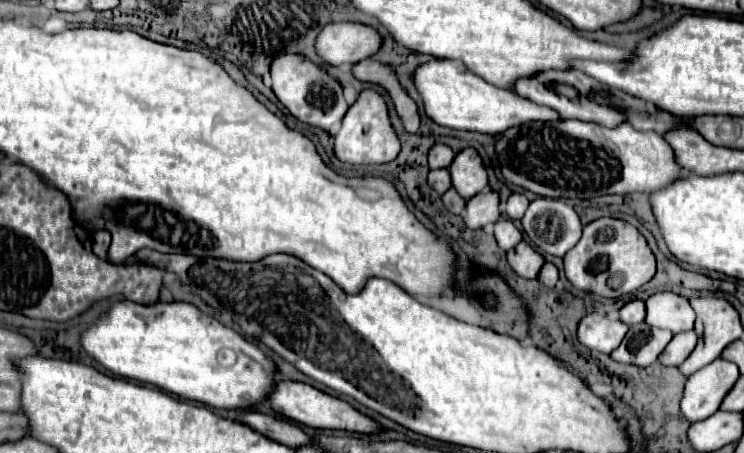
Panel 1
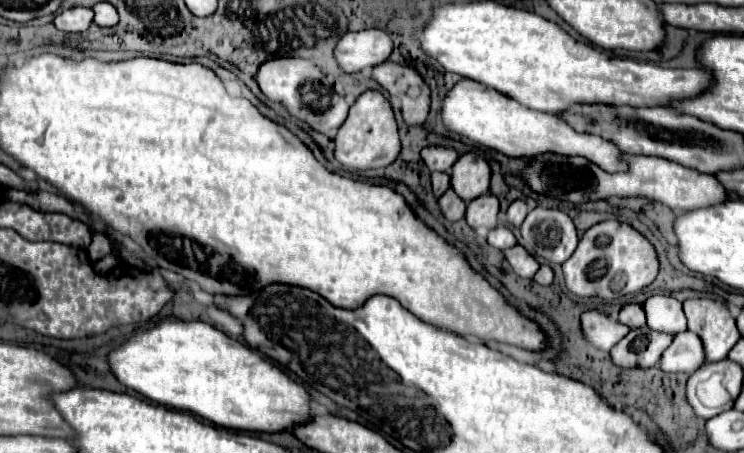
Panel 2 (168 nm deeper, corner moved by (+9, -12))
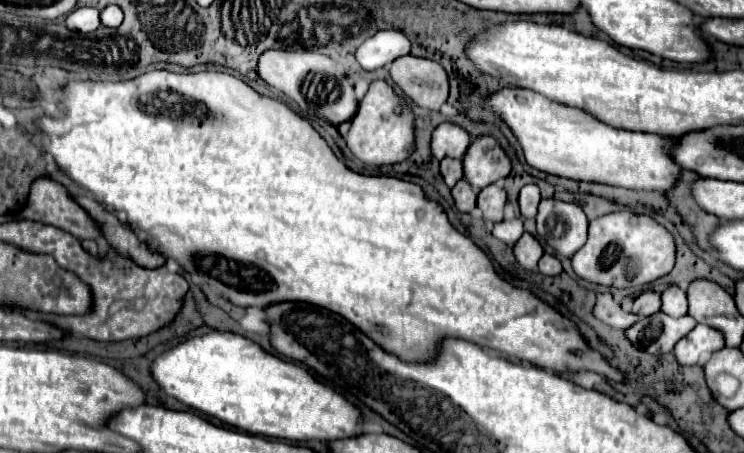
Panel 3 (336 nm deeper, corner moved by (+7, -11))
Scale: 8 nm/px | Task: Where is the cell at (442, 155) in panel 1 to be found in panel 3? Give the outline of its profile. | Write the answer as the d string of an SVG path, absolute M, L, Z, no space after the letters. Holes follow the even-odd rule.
M442 123L432 135L432 153L440 161L444 157L462 159L470 145L470 135L464 127L454 123Z

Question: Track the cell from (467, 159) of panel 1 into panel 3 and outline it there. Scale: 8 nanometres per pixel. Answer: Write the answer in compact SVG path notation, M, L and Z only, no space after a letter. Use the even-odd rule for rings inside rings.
M480 135L472 141L464 157L464 175L476 189L508 177L512 171L506 151L492 135Z

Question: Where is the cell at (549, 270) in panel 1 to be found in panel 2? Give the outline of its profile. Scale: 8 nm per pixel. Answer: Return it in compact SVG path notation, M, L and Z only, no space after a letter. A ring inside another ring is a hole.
M546 264L540 266L540 270L538 270L536 276L534 276L534 282L540 284L540 286L550 286L552 280L554 280L554 272L552 272L552 268L546 266Z

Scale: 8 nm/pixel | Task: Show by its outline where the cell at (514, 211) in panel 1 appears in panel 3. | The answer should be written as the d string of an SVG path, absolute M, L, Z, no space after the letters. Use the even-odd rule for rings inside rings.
M526 185L526 187L522 187L518 203L520 203L522 217L526 217L526 219L536 217L538 203L540 203L540 189L538 189L538 185Z

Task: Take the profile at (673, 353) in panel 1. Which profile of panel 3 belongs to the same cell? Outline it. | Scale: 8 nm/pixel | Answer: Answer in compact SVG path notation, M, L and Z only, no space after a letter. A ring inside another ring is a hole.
M696 325L676 343L674 353L680 365L704 365L720 347L724 347L722 331L708 325Z

